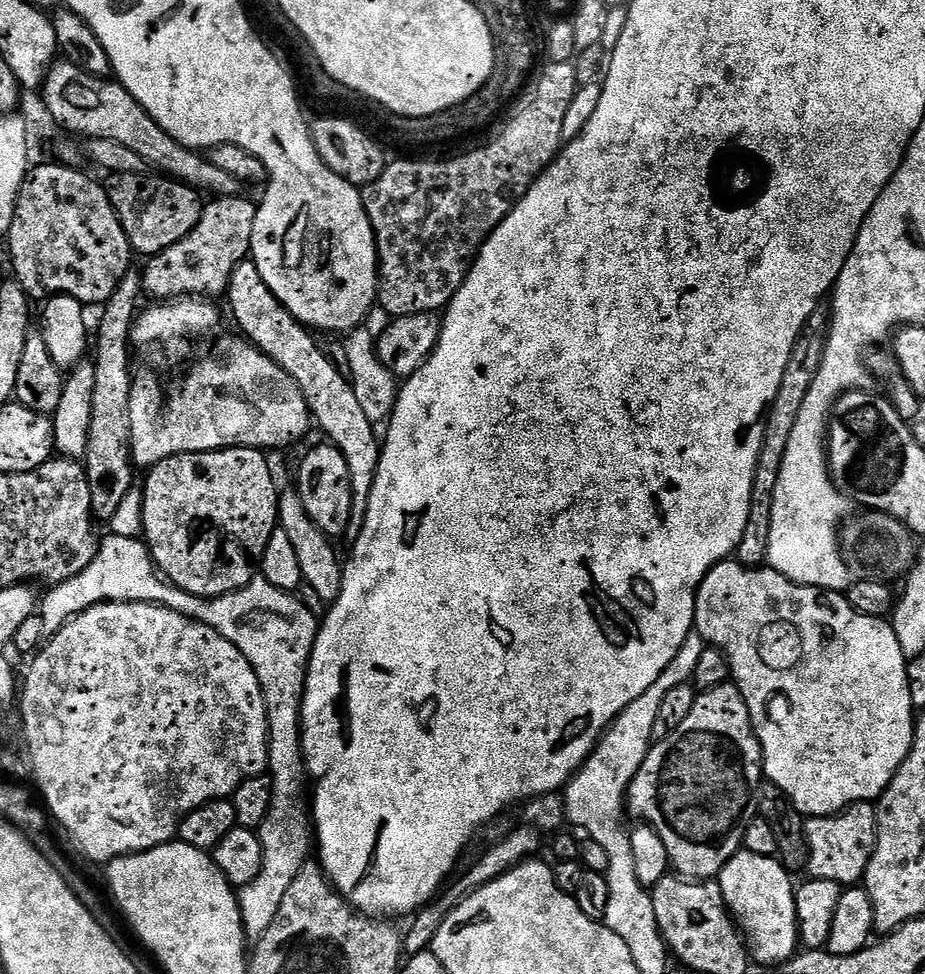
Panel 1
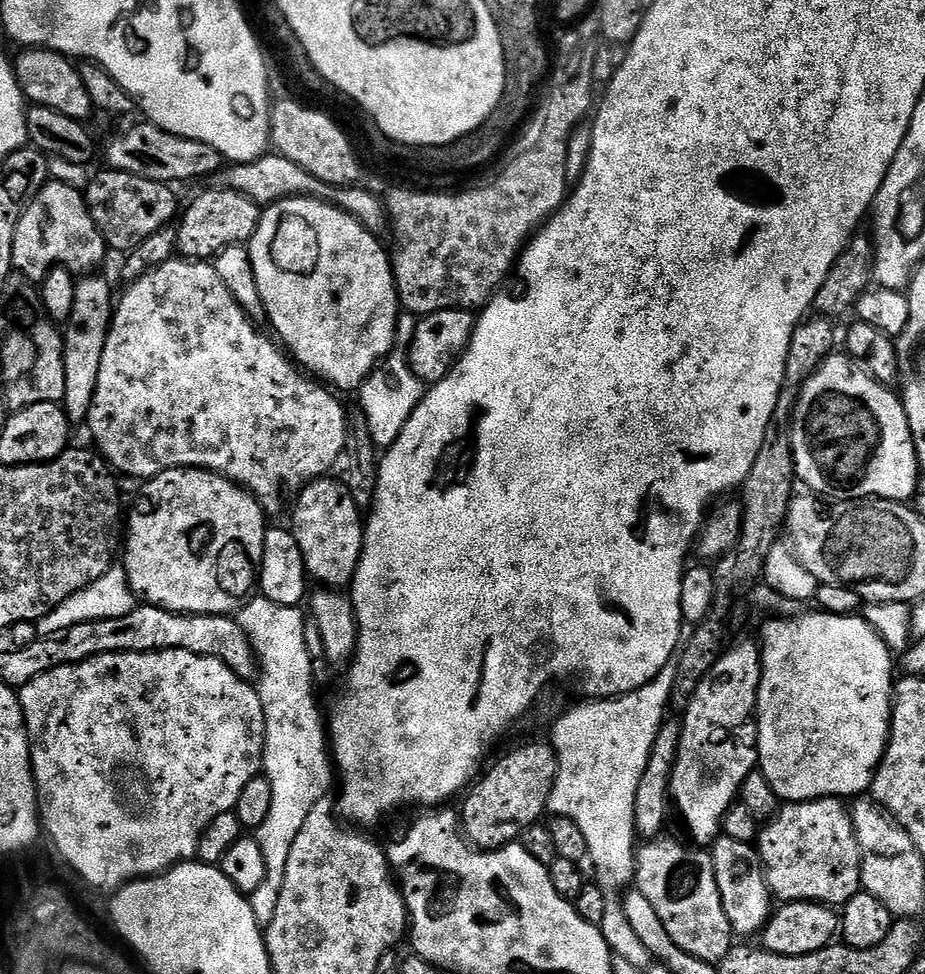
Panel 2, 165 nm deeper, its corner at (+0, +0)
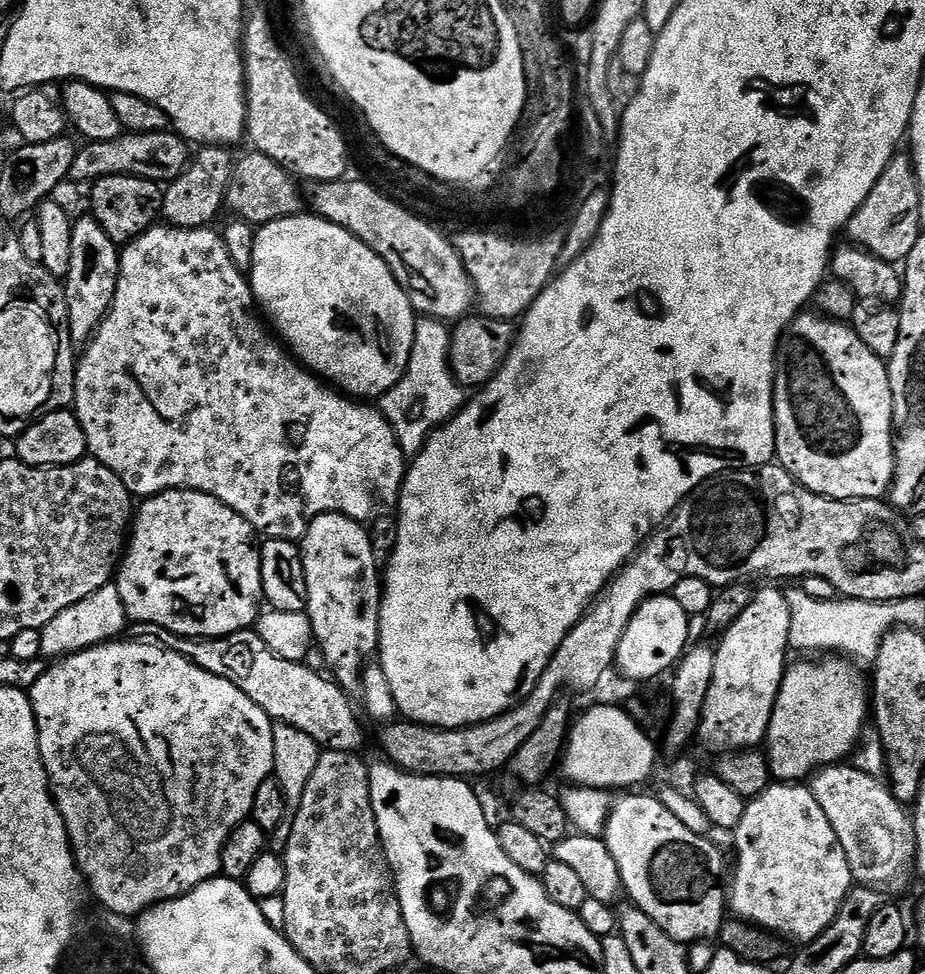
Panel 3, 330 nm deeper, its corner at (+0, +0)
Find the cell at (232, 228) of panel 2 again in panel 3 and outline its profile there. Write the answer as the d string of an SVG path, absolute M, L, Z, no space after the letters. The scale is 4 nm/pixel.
M248 150L241 160L239 157L232 165L232 177L226 197L227 211L232 211L233 217L253 226L263 226L271 220L295 216L302 208L302 192L298 184L296 188L295 183L297 181L281 164L275 164L270 158L266 158L266 154Z

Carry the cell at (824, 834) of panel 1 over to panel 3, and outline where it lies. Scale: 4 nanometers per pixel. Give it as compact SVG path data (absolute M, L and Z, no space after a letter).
M800 782L769 783L765 792L751 797L745 803L742 822L738 822L738 826L734 830L734 836L736 836L736 873L732 876L732 888L730 884L726 892L726 904L730 909L731 915L735 919L744 921L748 925L755 925L757 928L763 929L764 932L775 934L777 937L779 935L789 936L792 940L807 942L821 936L830 926L830 922L834 922L842 902L848 897L848 893L854 887L854 881L850 866L846 862L846 854L842 850L842 842L838 842L838 834L834 834L834 826L830 826L830 822L826 819L826 814L822 814L822 806L818 806L811 787L805 786Z

